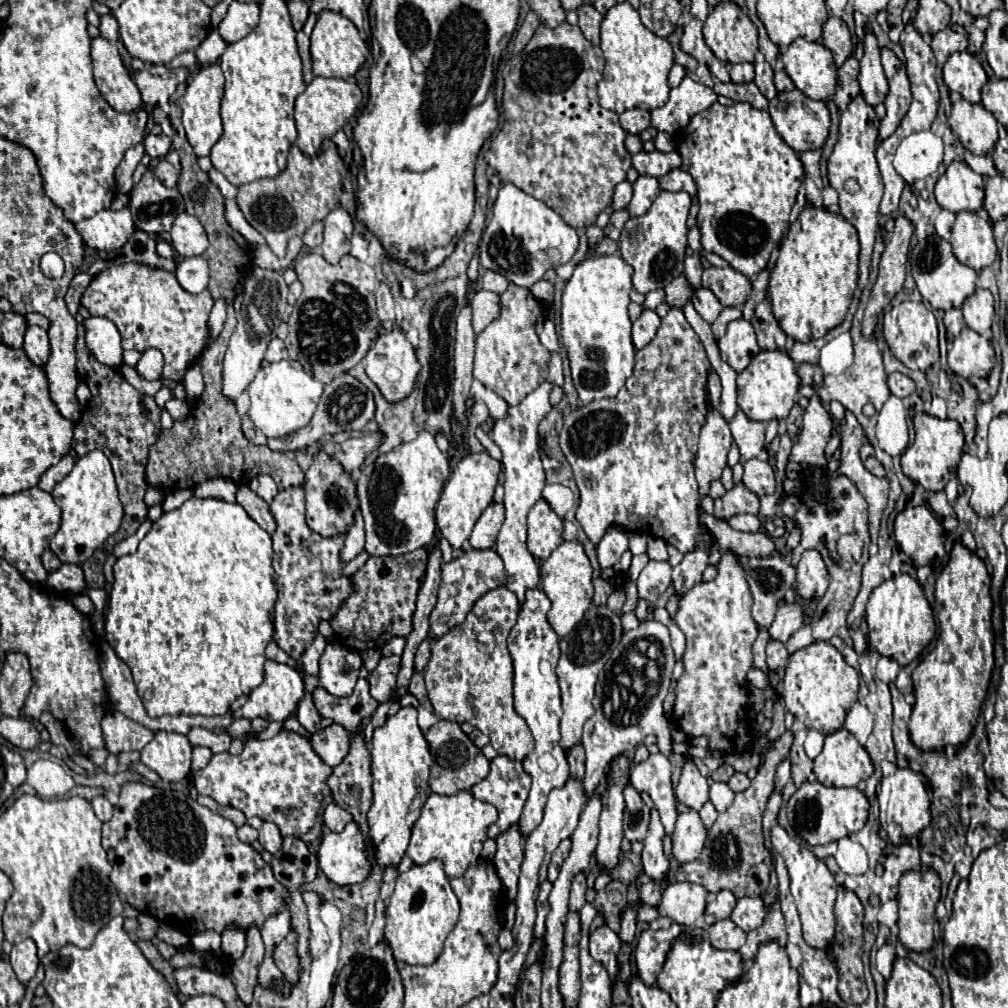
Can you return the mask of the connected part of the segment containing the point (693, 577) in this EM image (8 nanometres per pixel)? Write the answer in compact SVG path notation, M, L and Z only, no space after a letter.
M696 550L696 552L686 554L684 560L676 568L672 568L676 594L686 594L692 586L696 586L706 566L708 566L708 552Z

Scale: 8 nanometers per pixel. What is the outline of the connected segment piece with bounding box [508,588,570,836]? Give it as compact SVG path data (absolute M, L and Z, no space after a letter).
M540 588L526 592L526 602L518 614L516 626L510 630L508 636L508 650L514 660L514 708L526 720L532 736L534 736L534 750L522 760L524 772L532 778L530 794L520 816L520 834L528 836L542 820L542 810L552 788L562 786L570 772L566 762L566 750L560 746L560 686L556 678L556 662L560 658L558 634L546 620L546 612L550 610L550 600Z

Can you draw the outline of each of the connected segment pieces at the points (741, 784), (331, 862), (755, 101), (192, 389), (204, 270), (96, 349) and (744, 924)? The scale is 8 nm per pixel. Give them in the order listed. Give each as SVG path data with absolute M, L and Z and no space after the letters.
M736 772L730 780L728 786L732 788L732 792L744 792L750 786L750 778L744 772Z
M348 822L344 832L326 832L318 850L322 872L338 886L358 884L368 878L372 864L366 840L356 822Z
M716 82L712 90L716 94L720 94L720 96L732 98L734 102L748 102L754 108L760 110L768 110L769 107L769 101L762 96L762 92L758 90L758 86L754 82L748 82L748 84L734 84L734 82L724 84L724 82Z
M192 364L186 374L184 374L184 384L186 384L186 392L188 398L198 398L204 390L204 380L202 380L202 370L200 364Z
M202 256L184 258L178 262L176 278L184 290L190 294L200 294L208 286L208 264Z
M90 316L84 322L86 328L86 344L90 352L106 366L120 366L122 364L122 346L120 346L120 334L116 326L98 316Z
M740 898L730 920L740 926L744 932L750 932L758 926L762 926L766 918L766 910L764 910L764 902L762 898Z

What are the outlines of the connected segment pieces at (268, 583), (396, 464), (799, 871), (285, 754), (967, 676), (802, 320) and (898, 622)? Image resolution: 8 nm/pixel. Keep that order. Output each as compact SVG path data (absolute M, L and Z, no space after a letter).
M190 498L180 508L172 512L164 512L152 526L152 530L140 540L138 550L130 556L122 556L114 564L114 584L110 590L108 614L106 614L106 640L114 646L116 654L130 666L134 674L134 684L138 694L146 706L146 712L152 718L170 714L202 714L202 716L216 716L230 710L230 704L240 696L252 692L264 680L264 648L274 636L274 602L276 602L276 574L272 568L272 538L270 534L260 528L240 504L228 504L216 498Z
M426 430L408 444L400 444L388 454L380 454L372 468L364 468L358 478L358 498L366 530L366 552L370 556L400 556L428 546L436 532L434 508L450 476L450 464Z
M780 824L772 826L772 844L774 844L776 852L780 852L780 856L786 862L786 868L788 868L790 890L792 890L792 896L794 896L794 904L796 904L796 908L800 912L804 940L806 940L808 946L824 950L830 944L830 940L834 938L834 926L836 926L836 918L834 918L836 880L834 880L832 872L826 868L824 860L816 858L808 848L800 846L792 836L788 836L788 832Z
M282 730L270 740L248 740L242 754L214 754L206 768L194 772L198 794L214 798L218 804L228 804L250 816L270 820L280 828L282 836L306 834L318 816L324 796L330 794L326 778L332 768L312 750L308 738Z
M960 542L954 544L950 562L942 570L940 578L935 585L934 610L938 622L938 640L934 650L922 660L922 664L916 666L912 672L914 682L914 696L916 704L912 708L912 718L908 724L908 732L912 734L912 742L916 742L916 748L920 750L942 750L946 746L960 748L976 726L982 700L987 694L990 685L990 675L994 669L994 637L992 632L992 594L990 594L990 574L986 570L986 564L972 554L966 546Z
M812 204L800 210L788 238L780 246L768 286L774 316L788 336L808 342L822 338L844 320L858 284L858 252L856 228L840 214Z
M900 574L874 588L866 604L866 622L868 622L870 648L898 662L898 666L908 666L912 660L916 660L937 636L933 610L920 584L908 574Z

